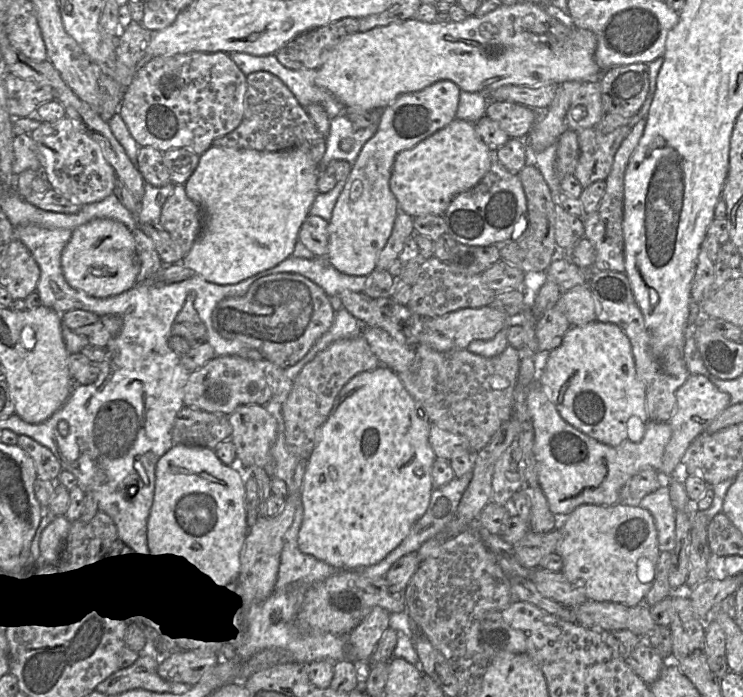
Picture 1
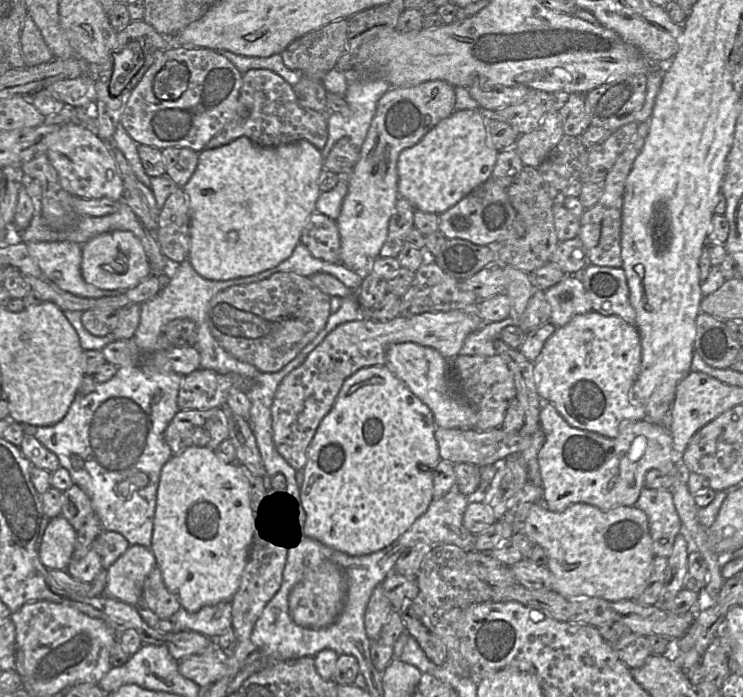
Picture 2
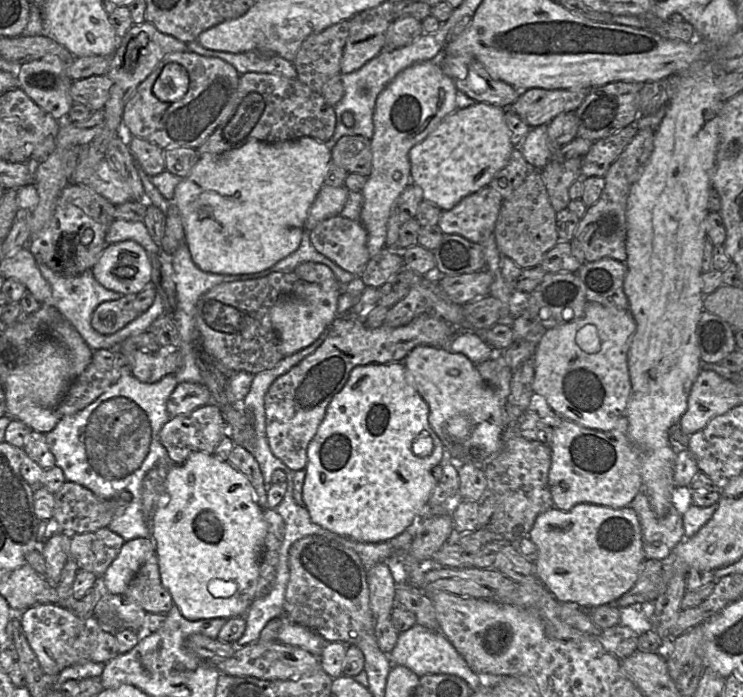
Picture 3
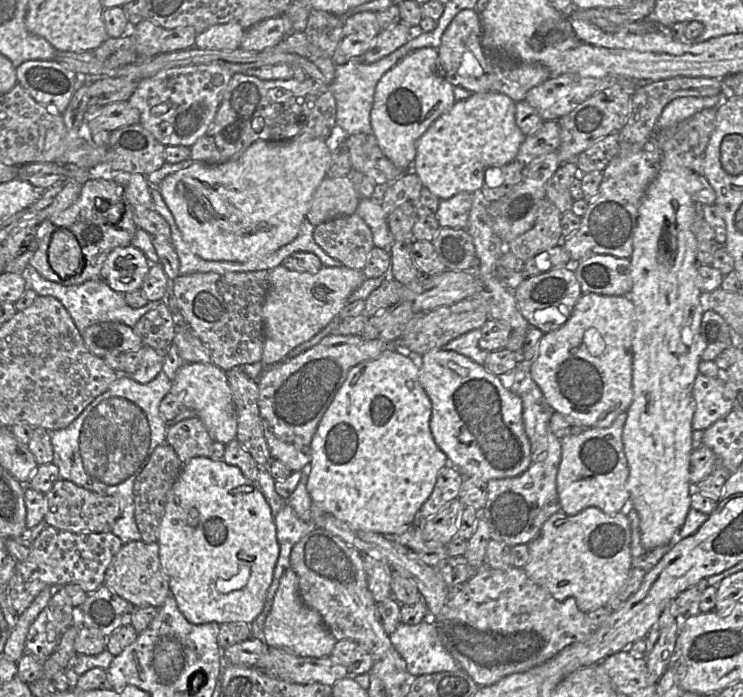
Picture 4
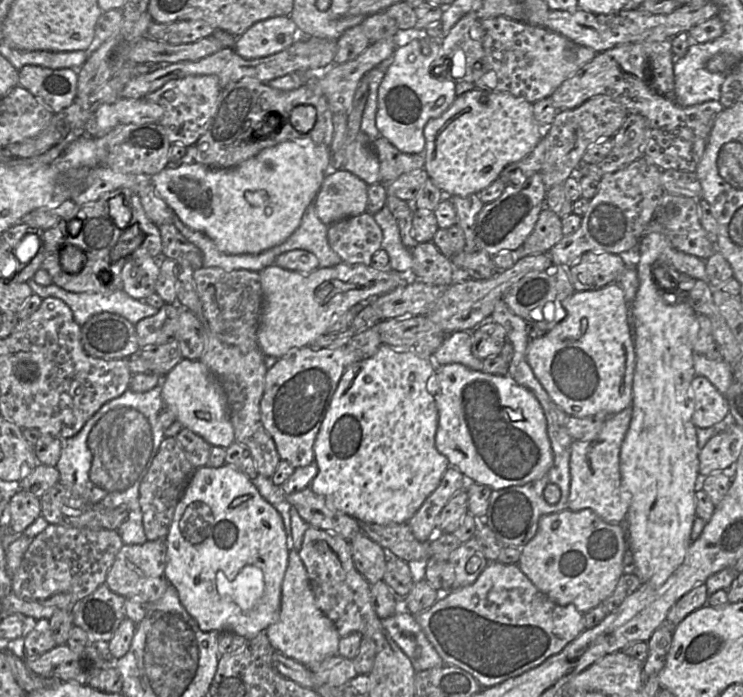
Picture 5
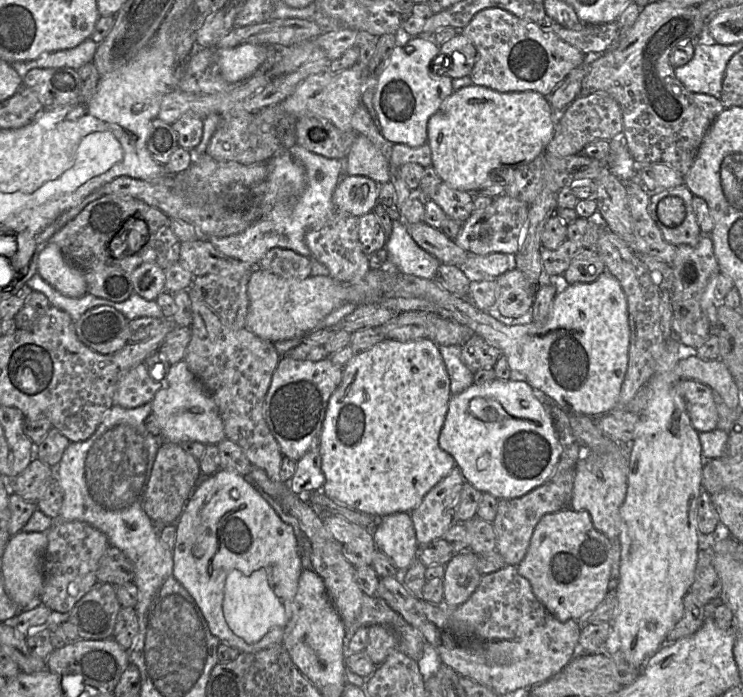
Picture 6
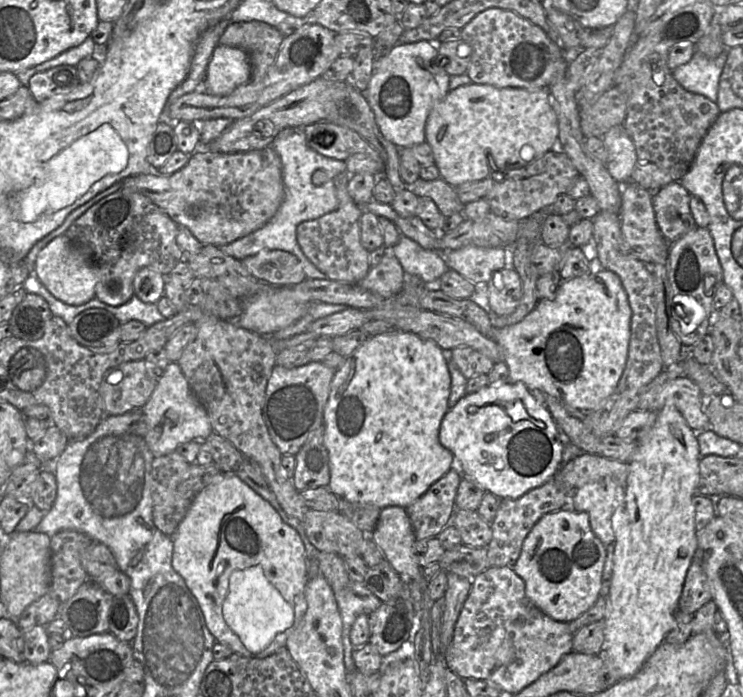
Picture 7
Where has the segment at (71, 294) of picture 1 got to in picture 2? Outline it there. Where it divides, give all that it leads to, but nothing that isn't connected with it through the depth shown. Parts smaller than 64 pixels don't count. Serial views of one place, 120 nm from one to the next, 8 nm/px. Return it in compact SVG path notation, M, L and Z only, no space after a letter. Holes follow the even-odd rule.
M70 241L30 242L29 254L42 272L60 289L72 295L98 299L104 296L120 295L127 290L101 290L82 277L82 246Z

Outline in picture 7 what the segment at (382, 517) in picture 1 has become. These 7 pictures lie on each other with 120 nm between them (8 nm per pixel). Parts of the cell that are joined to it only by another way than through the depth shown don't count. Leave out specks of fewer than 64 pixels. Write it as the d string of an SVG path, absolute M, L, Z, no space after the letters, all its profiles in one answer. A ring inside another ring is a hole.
M391 331L369 337L336 370L331 381L328 401L324 408L324 445L329 452L330 482L327 488L338 498L352 503L370 504L380 509L388 506L407 508L422 496L429 487L456 465L455 456L439 441L439 429L442 419L448 411L451 377L446 362L446 351L435 341L420 337L412 332Z

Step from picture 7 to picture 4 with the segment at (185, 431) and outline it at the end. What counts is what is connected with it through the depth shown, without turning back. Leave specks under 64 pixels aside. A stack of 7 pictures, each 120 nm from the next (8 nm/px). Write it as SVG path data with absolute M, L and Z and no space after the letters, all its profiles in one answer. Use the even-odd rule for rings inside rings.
M184 363L172 380L170 393L187 409L196 412L196 416L203 422L214 441L227 445L236 439L237 412L227 372L213 363Z

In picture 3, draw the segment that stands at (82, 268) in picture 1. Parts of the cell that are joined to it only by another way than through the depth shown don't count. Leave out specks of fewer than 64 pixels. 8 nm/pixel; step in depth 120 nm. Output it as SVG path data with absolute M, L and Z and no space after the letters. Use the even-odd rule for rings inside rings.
M132 240L108 244L91 270L102 286L122 295L136 295L152 282L149 254Z

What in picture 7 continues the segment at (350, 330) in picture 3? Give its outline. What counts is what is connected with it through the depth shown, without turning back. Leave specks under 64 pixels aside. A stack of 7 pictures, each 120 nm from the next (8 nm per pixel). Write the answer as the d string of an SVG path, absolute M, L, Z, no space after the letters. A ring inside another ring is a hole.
M309 362L292 369L278 365L273 368L266 388L263 417L282 456L295 456L310 434L323 424L324 408L335 372L322 362Z

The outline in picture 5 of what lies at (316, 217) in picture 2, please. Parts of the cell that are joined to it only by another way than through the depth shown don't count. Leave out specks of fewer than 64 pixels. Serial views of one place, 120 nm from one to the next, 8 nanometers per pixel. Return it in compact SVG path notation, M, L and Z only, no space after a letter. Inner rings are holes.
M365 211L328 226L327 239L342 262L369 265L374 253L381 248L382 231L373 215Z

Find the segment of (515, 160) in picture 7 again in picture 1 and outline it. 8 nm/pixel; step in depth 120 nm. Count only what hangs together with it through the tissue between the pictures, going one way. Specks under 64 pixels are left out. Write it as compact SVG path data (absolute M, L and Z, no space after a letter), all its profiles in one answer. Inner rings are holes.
M455 118L411 149L397 154L389 181L390 189L397 199L399 210L415 218L423 215L443 216L452 199L476 186L489 171L494 152L475 131L475 123Z

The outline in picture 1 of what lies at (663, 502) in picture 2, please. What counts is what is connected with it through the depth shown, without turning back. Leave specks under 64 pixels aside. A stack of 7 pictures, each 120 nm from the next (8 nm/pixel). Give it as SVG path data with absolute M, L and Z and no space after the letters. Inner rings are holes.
M669 477L654 492L643 497L639 507L648 510L655 522L660 552L674 550L676 545L675 512L668 485Z

